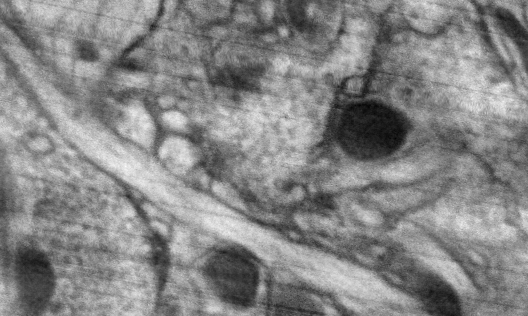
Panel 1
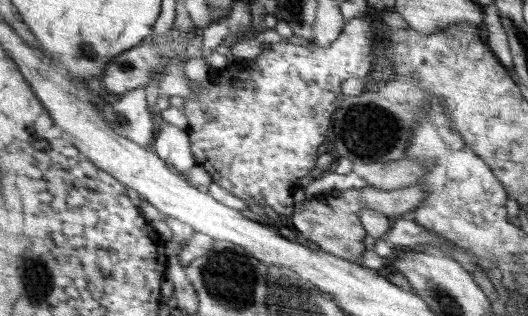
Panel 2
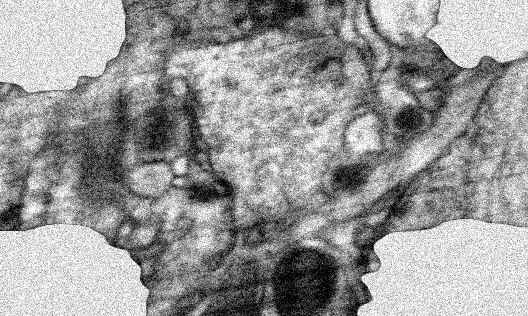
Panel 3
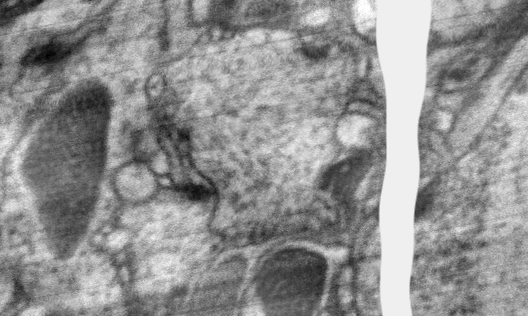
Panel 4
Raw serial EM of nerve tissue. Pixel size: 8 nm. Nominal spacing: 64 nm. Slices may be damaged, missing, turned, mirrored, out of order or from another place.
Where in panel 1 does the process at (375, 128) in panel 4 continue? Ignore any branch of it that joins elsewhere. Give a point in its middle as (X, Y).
(178, 152)

